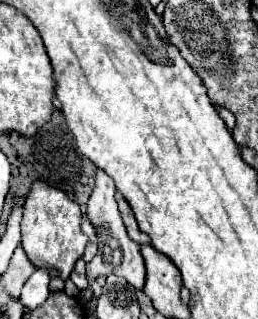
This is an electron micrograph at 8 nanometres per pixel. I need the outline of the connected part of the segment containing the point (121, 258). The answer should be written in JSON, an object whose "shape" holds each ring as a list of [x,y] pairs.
{"shape":[[[97,169],[95,173],[95,189],[89,197],[87,203],[87,219],[93,223],[95,231],[97,231],[97,239],[99,239],[99,253],[95,255],[95,259],[91,263],[87,263],[87,279],[89,279],[89,291],[85,291],[85,301],[89,303],[93,293],[91,293],[91,281],[101,277],[101,275],[119,275],[123,279],[127,279],[127,283],[131,283],[135,289],[141,289],[145,283],[145,265],[143,265],[143,257],[139,253],[139,245],[133,243],[125,231],[123,219],[119,215],[117,209],[117,201],[115,201],[115,183],[109,175],[105,175],[103,171]]]}

